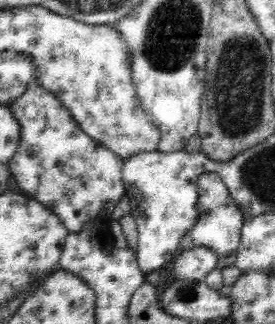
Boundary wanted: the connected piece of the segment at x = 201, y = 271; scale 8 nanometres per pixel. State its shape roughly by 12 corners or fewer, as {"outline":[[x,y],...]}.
{"outline":[[208,248],[180,251],[167,266],[174,280],[204,282],[218,263]]}

